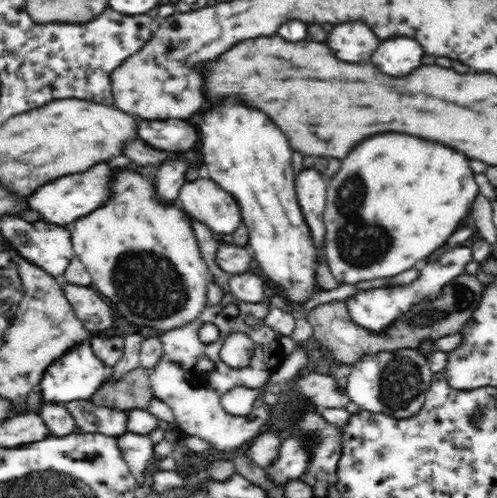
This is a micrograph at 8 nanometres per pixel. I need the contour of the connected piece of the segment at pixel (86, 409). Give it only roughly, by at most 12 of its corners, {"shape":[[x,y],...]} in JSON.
{"shape":[[68,402],[67,412],[84,433],[119,437],[128,432],[128,412]]}

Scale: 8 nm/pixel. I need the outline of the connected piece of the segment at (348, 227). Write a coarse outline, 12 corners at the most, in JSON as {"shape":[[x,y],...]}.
{"shape":[[408,134],[327,182],[337,286],[419,268],[480,194],[469,161]]}

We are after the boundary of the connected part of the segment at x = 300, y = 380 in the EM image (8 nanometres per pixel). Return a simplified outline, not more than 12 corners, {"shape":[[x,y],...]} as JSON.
{"shape":[[331,374],[293,380],[319,408],[346,408],[350,397]]}

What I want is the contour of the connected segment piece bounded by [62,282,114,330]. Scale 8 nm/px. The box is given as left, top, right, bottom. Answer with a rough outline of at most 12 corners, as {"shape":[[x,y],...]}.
{"shape":[[64,282],[88,330],[112,326],[112,308],[94,290]]}

